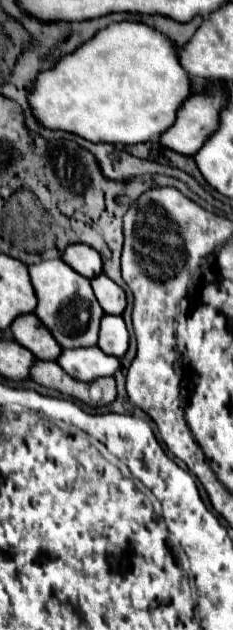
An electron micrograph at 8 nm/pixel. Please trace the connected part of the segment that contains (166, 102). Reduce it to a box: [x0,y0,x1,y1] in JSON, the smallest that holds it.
[31,20,191,144]

